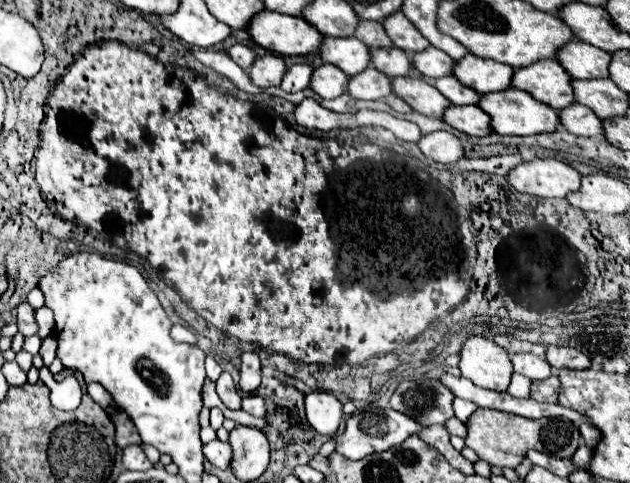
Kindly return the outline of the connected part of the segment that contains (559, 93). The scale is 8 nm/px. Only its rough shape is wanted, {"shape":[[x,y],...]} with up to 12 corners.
{"shape":[[554,59],[512,75],[514,89],[552,109],[574,103],[572,77]]}

